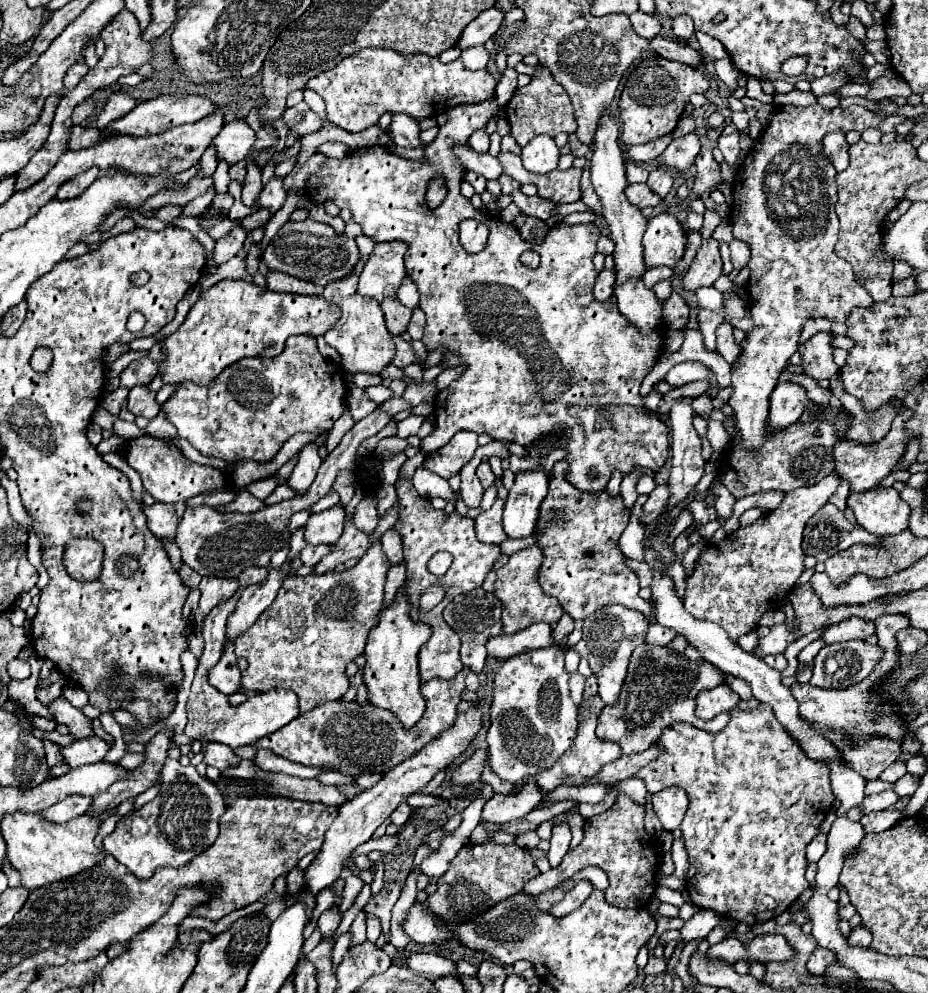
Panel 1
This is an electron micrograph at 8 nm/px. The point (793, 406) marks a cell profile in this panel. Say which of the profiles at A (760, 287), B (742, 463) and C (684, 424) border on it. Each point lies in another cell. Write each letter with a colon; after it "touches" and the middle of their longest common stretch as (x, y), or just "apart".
A: touches (768, 402)
B: touches (781, 427)
C: apart

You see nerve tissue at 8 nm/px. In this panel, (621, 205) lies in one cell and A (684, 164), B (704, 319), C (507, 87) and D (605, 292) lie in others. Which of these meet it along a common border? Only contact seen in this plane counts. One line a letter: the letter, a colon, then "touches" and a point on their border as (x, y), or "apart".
A: apart
B: apart
C: apart
D: touches (614, 277)

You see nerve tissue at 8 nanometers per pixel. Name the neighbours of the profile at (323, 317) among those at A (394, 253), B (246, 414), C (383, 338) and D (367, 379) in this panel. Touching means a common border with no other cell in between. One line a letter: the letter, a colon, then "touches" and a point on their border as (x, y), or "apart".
A: apart
B: touches (247, 356)
C: touches (339, 313)
D: apart

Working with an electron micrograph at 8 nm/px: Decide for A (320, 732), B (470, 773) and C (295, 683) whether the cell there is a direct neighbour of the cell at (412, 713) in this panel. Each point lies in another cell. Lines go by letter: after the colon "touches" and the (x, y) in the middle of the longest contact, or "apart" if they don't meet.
A: touches (396, 714)
B: apart
C: touches (370, 629)

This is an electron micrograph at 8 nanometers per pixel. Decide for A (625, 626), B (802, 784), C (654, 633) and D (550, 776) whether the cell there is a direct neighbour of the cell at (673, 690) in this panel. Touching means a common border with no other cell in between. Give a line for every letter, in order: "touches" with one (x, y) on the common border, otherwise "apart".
A: touches (625, 675)
B: touches (663, 730)
C: touches (656, 645)
D: touches (604, 739)

